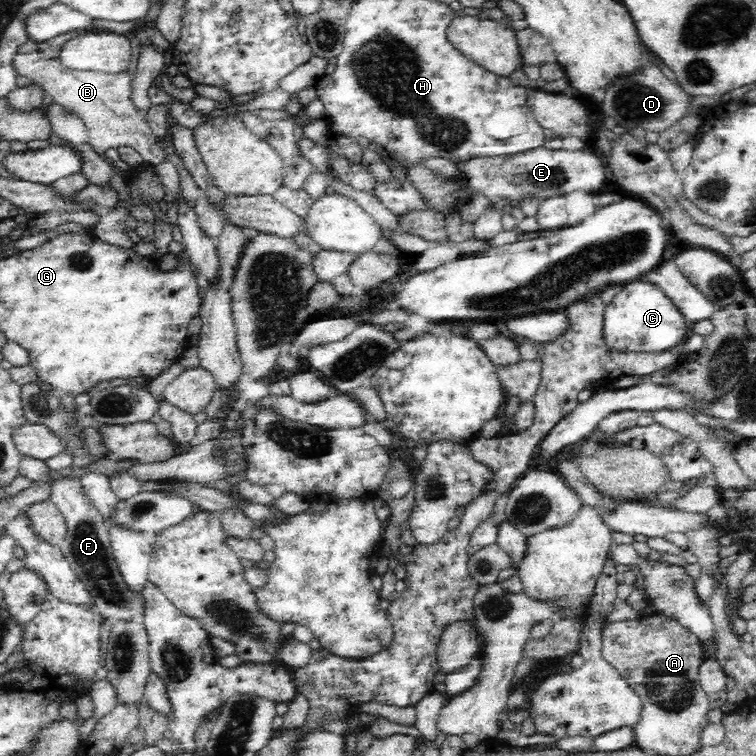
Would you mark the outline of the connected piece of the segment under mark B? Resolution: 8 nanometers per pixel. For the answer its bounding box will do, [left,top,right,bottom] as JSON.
[12,40,168,167]

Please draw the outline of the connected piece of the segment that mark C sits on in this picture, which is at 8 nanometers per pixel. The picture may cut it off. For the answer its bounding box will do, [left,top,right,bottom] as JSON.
[602,278,688,354]

